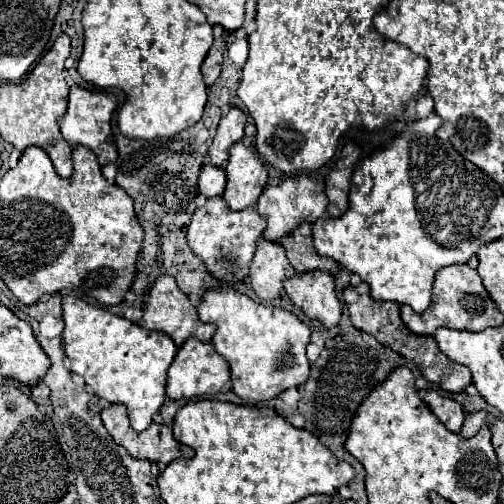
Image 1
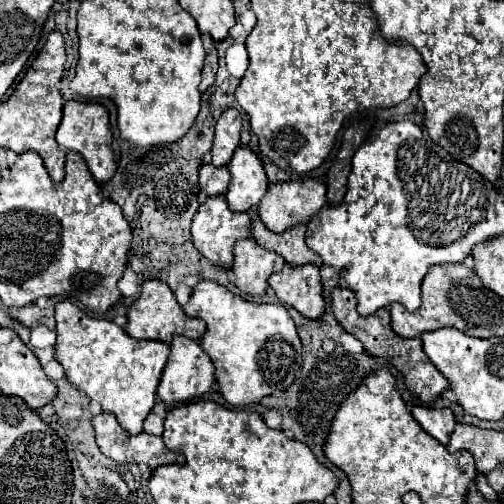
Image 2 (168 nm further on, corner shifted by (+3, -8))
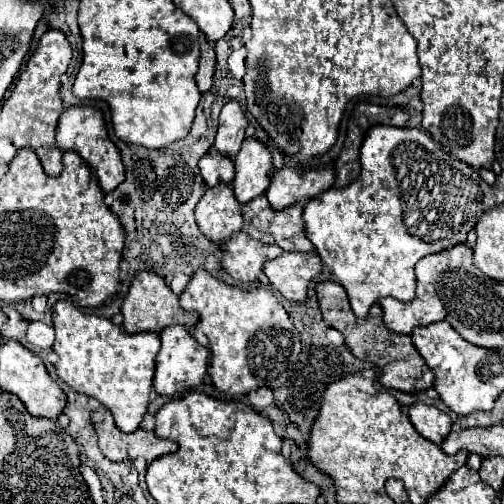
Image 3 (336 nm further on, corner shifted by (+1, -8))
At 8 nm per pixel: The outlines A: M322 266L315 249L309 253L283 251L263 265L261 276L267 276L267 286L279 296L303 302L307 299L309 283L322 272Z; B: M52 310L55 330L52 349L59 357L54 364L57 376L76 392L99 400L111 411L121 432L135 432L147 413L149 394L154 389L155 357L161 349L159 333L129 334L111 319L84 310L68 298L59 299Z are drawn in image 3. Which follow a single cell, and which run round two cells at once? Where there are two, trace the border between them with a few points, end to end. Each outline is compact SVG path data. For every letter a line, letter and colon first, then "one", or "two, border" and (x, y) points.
A: one
B: one

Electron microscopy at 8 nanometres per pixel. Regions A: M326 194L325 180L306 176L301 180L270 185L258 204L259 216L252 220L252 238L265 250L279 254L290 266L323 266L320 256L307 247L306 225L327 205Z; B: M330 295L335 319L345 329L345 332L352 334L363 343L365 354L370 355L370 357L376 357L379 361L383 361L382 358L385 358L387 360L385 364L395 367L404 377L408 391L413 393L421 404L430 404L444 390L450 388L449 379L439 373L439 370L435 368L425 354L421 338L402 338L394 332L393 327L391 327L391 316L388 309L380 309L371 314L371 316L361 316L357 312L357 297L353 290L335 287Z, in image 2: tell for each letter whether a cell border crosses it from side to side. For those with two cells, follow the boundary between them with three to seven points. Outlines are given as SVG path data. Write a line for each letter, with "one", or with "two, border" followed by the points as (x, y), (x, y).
A: two, border (258, 216), (267, 228), (276, 233), (281, 233), (296, 223), (305, 225)
B: one

